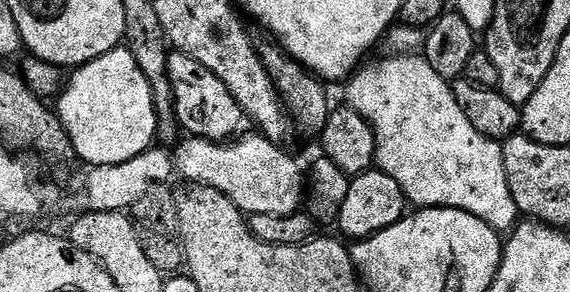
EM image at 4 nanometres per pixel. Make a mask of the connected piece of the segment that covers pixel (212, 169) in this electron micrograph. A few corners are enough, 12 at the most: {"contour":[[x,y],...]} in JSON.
{"contour":[[259,133],[188,137],[180,175],[245,216],[293,215],[306,175]]}

